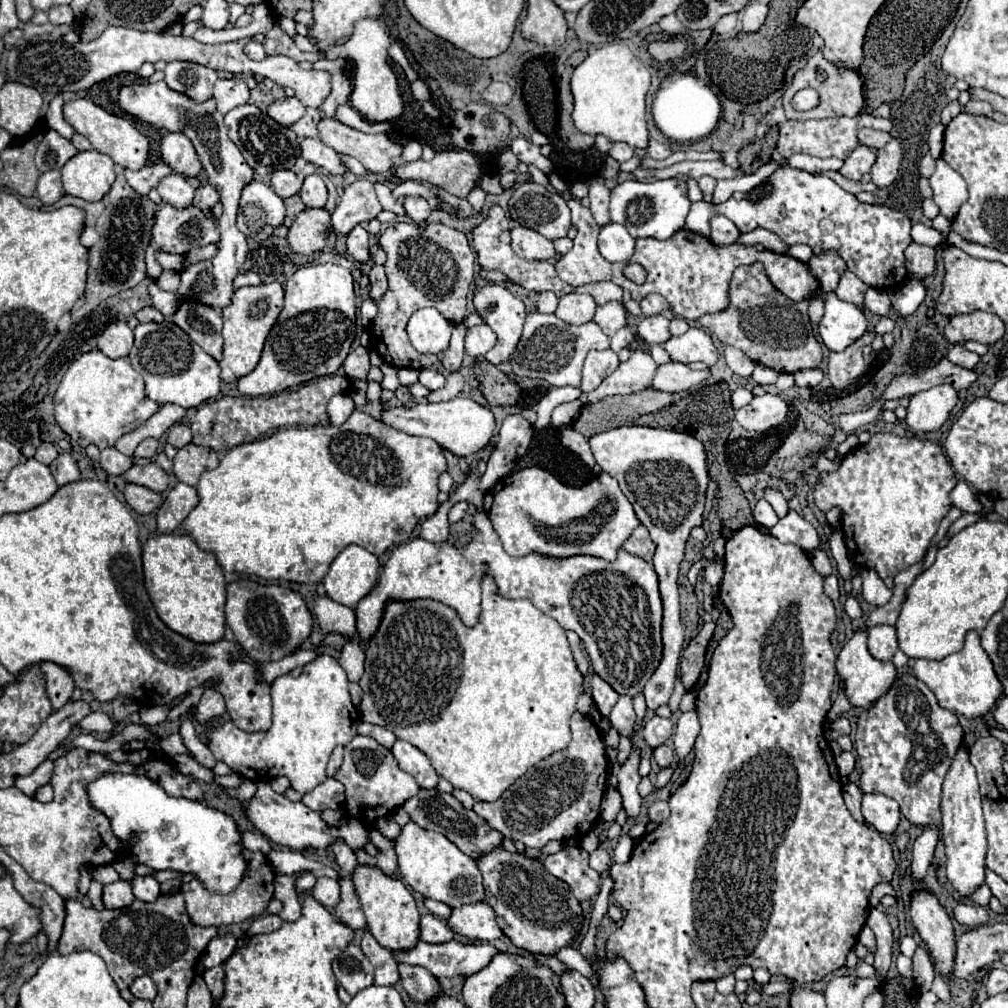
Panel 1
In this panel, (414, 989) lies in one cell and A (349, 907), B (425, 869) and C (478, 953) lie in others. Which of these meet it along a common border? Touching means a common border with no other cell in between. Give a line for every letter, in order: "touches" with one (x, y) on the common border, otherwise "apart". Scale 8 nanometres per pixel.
A: apart
B: apart
C: touches (419, 965)

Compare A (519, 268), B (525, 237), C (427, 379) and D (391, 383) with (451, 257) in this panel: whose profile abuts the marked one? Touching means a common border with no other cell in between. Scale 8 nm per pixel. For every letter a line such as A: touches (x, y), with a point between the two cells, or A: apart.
A: touches (474, 253)
B: apart
C: touches (427, 367)
D: touches (389, 364)

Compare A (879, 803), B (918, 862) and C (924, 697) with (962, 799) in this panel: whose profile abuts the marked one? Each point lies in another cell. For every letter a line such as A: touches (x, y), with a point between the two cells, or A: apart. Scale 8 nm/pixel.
A: apart
B: touches (940, 834)
C: touches (942, 784)

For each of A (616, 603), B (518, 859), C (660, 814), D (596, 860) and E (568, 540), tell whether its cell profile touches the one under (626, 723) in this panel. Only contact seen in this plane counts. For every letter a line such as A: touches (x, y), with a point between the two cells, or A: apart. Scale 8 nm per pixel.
A: touches (626, 694)
B: apart
C: apart
D: apart
E: apart

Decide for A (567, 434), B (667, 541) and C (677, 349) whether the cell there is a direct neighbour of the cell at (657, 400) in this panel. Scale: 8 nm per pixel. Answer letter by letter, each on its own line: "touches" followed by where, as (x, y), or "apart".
A: touches (579, 432)
B: touches (610, 430)
C: apart

